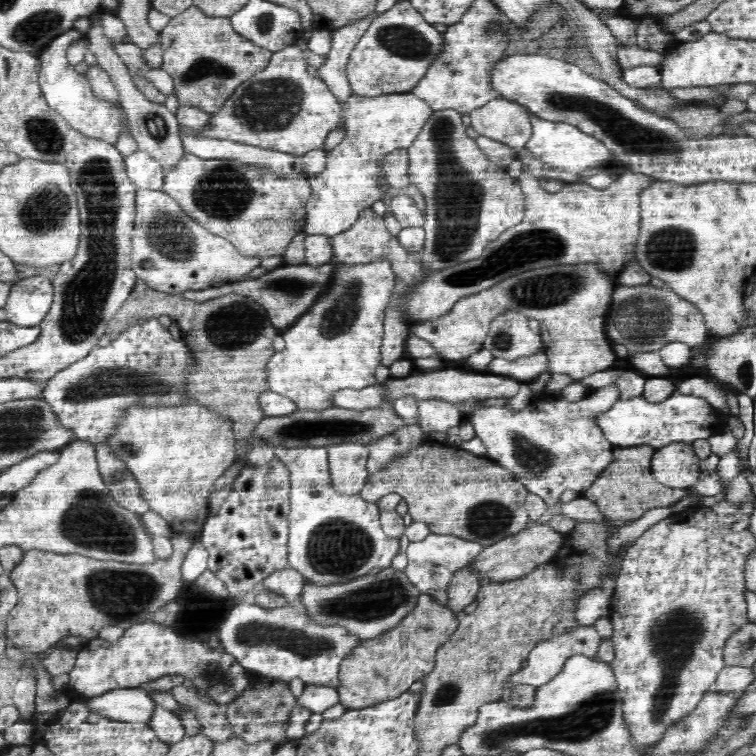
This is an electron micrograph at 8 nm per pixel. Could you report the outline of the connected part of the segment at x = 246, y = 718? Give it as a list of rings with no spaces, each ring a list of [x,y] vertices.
[[[252,673],[252,684],[232,702],[226,704],[226,719],[233,734],[250,744],[256,742],[280,742],[286,739],[283,728],[289,721],[290,712],[294,710],[297,699],[288,688],[288,682],[274,681],[273,678],[263,677],[261,674]]]

